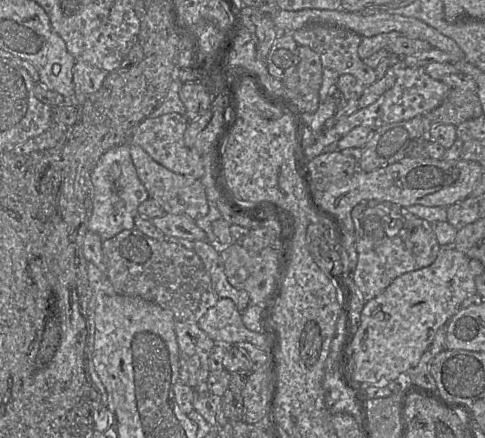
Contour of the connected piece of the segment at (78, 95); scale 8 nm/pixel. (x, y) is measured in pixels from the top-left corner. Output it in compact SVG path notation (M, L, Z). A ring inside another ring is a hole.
M76 61L73 66L74 102L82 105L87 97L98 91L109 72L86 62Z

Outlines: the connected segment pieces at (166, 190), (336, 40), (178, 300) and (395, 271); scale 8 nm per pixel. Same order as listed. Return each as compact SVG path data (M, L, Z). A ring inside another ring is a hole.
M130 145L130 155L138 178L147 190L149 197L156 201L165 213L187 215L193 220L202 218L208 213L206 192L200 179L167 169L155 161L139 145Z
M308 24L291 34L298 45L308 46L319 54L323 68L334 70L339 76L351 74L364 87L377 81L375 69L367 66L358 55L358 47L362 37L357 33L335 25Z
M134 227L103 241L102 253L106 275L117 294L151 301L171 311L176 322L197 323L219 300L195 251L166 238L151 238Z
M391 202L374 204L373 218L363 238L357 233L357 264L353 282L365 302L379 295L391 282L404 273L432 264L441 246L428 221L410 213L406 207Z

